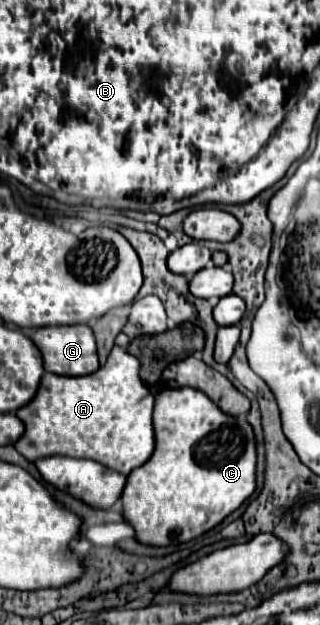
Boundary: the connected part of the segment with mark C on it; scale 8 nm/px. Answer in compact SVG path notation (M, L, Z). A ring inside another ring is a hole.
M181 387L181 389L165 389L165 391L157 391L155 393L155 413L153 413L153 427L155 427L155 451L151 455L151 459L133 469L133 473L129 473L127 477L127 485L123 489L123 515L125 519L135 527L135 537L141 543L147 545L169 545L169 543L185 543L191 541L199 535L203 535L205 531L213 529L215 525L219 525L229 513L233 513L235 509L239 509L257 489L257 445L255 445L255 431L249 425L247 417L229 417L227 413L221 413L221 409L217 409L217 405L213 405L213 401L209 401L209 397L193 387Z

